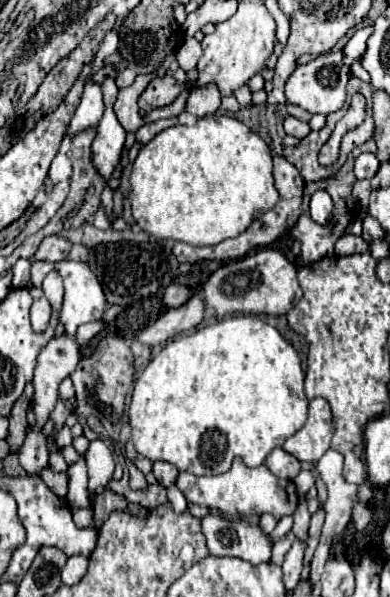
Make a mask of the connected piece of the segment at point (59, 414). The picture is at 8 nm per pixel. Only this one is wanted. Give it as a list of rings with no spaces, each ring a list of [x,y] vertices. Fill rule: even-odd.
[[[60,399],[60,401],[56,403],[56,407],[54,407],[52,415],[50,415],[50,419],[56,423],[56,429],[54,429],[54,433],[56,433],[58,429],[62,429],[62,425],[64,425],[64,421],[66,421],[70,413],[71,411],[66,407],[64,401]]]

